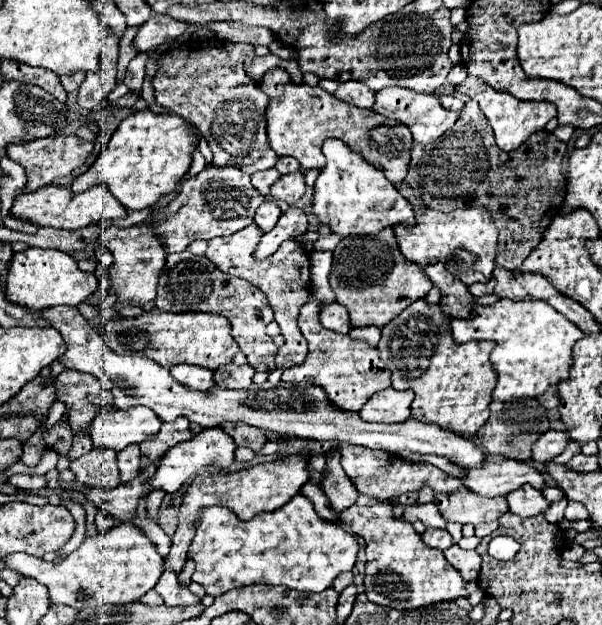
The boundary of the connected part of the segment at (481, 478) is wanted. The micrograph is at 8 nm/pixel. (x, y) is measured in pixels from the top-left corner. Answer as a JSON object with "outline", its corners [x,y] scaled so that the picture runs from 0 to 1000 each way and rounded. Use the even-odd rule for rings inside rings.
{"outline":[[[809,728],[802,747],[769,750],[766,770],[779,786],[806,795],[842,792],[872,773],[889,782],[902,782],[905,776],[905,763],[879,741],[855,734],[829,734],[829,728]]]}

